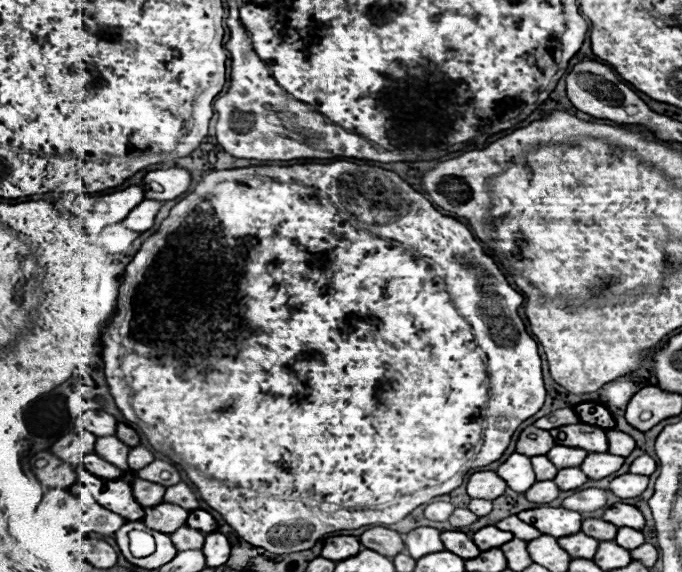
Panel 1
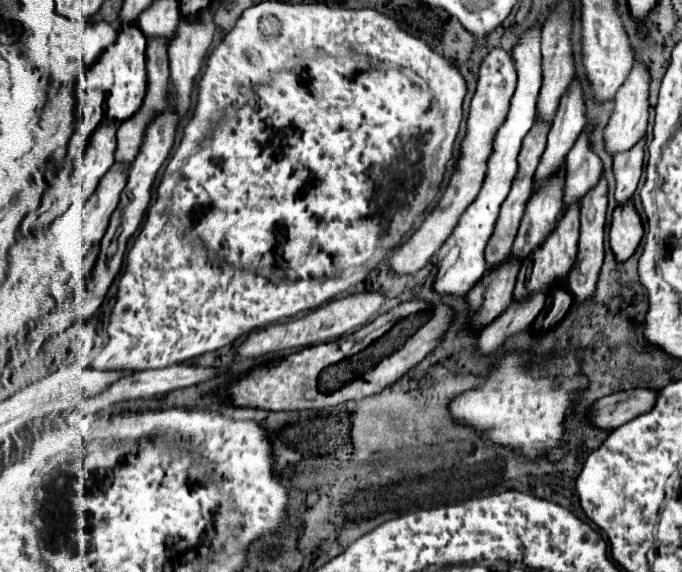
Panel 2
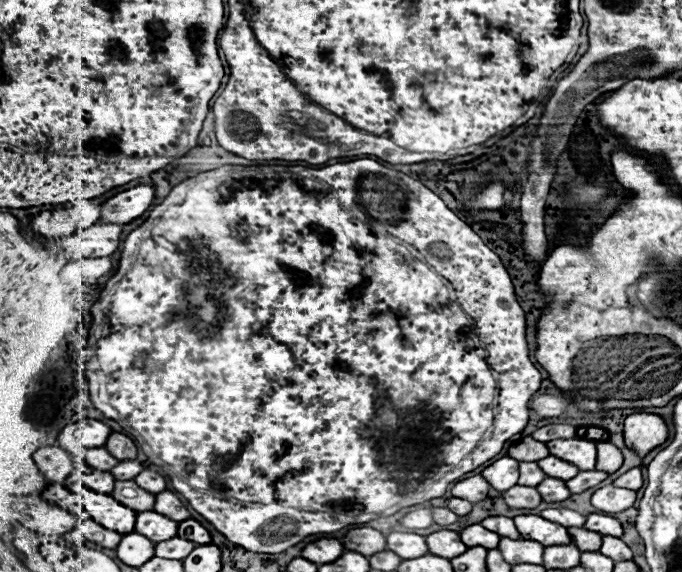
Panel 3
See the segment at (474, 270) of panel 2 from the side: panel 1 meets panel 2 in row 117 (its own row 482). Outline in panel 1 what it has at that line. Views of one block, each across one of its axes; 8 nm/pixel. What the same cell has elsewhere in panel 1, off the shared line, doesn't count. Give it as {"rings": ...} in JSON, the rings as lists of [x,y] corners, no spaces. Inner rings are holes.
{"rings":[[[514,452],[496,472],[516,492],[526,492],[536,482],[530,458],[524,456],[524,454],[516,454]]]}

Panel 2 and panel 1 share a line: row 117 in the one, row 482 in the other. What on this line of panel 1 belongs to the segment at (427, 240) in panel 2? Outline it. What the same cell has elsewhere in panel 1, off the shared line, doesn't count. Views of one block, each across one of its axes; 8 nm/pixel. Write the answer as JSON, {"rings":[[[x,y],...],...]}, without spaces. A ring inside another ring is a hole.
{"rings":[[[474,472],[468,480],[468,494],[472,498],[484,498],[484,500],[496,500],[496,496],[502,496],[506,492],[506,482],[494,472]]]}

